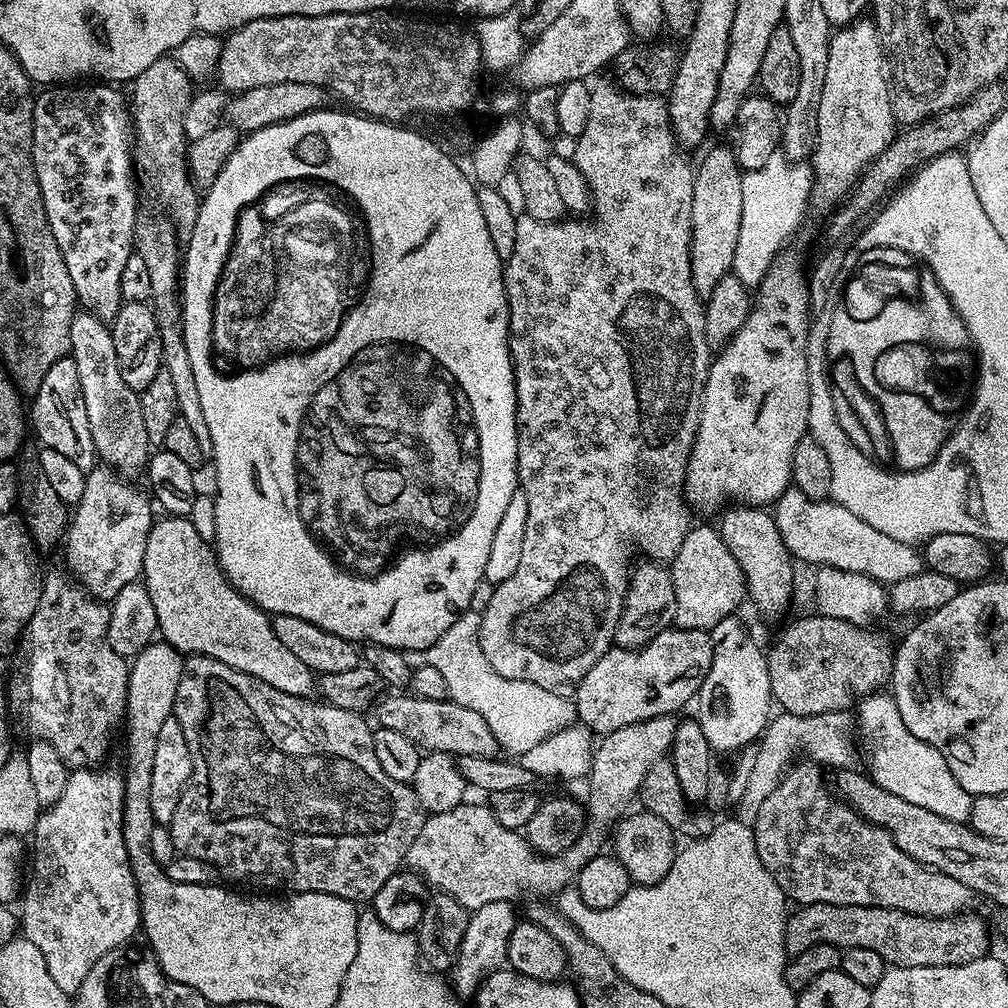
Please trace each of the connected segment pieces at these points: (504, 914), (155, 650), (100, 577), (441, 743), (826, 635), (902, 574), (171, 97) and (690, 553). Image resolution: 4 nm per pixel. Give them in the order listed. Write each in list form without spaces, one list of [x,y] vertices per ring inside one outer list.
[[[511,900],[489,902],[488,905],[475,909],[469,915],[466,932],[462,935],[461,944],[457,948],[450,967],[450,988],[457,997],[475,997],[482,982],[486,982],[490,974],[500,971],[507,965],[510,934],[514,934],[518,923],[516,906]]]
[[[163,642],[146,644],[131,661],[128,674],[128,768],[124,780],[123,838],[128,856],[151,854],[154,851],[152,831],[158,828],[150,810],[150,770],[154,770],[154,746],[158,746],[158,730],[166,718],[174,715],[178,682],[182,682],[185,657],[174,646]]]
[[[97,466],[87,473],[86,490],[74,505],[66,533],[67,567],[71,575],[87,588],[90,595],[105,602],[115,600],[123,588],[141,579],[146,538],[154,523],[154,504],[149,493],[143,487],[135,488],[123,478],[128,479],[112,466]]]
[[[415,694],[381,695],[375,705],[376,724],[382,728],[398,730],[398,734],[406,734],[410,742],[419,744],[428,752],[447,752],[454,757],[462,756],[496,756],[498,745],[494,730],[486,726],[486,718],[478,714],[478,710],[470,710],[455,699],[427,700]]]
[[[813,614],[796,620],[784,628],[784,633],[767,649],[768,669],[770,670],[770,690],[772,699],[783,711],[799,716],[813,716],[827,712],[844,712],[852,704],[852,696],[863,698],[879,693],[880,688],[892,679],[893,641],[879,636],[867,627],[842,622],[838,618],[830,618]]]
[[[792,486],[776,501],[774,515],[778,534],[782,534],[782,542],[786,542],[797,561],[805,560],[815,566],[857,572],[885,586],[902,582],[902,578],[914,578],[914,574],[925,571],[926,565],[919,547],[890,538],[890,534],[882,530],[874,530],[870,522],[862,522],[858,514],[850,514],[846,506],[831,499],[808,500],[806,494]]]
[[[167,56],[161,57],[153,65],[148,66],[132,82],[134,92],[132,96],[130,94],[133,129],[137,146],[134,152],[134,170],[139,185],[143,189],[145,187],[149,194],[168,210],[169,213],[167,212],[167,215],[176,226],[177,239],[182,242],[186,242],[194,232],[194,225],[198,218],[198,210],[202,199],[188,169],[188,149],[190,144],[184,134],[186,108],[188,108],[194,95],[194,87],[192,88],[192,85],[194,84],[191,77],[183,70],[178,61],[173,57]]]
[[[689,527],[678,554],[670,561],[670,571],[676,599],[675,627],[710,630],[722,622],[722,618],[733,615],[740,603],[745,603],[746,585],[742,566],[734,562],[734,554],[726,550],[726,542],[722,542],[715,527]]]

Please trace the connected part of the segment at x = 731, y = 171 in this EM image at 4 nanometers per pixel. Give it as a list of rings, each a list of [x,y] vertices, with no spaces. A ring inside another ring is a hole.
[[[731,147],[710,149],[708,157],[695,169],[690,274],[694,288],[701,298],[713,296],[722,278],[733,271],[742,223],[743,177],[744,172]]]

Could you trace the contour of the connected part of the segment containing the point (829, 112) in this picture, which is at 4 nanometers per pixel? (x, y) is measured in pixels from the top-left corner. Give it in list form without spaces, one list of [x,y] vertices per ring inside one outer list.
[[[861,18],[854,24],[841,27],[830,42],[830,58],[826,58],[826,82],[822,86],[822,103],[818,106],[818,134],[813,153],[811,207],[825,214],[831,213],[851,192],[868,164],[890,146],[896,137],[898,121],[892,109],[890,76],[886,71],[884,47],[880,44],[880,31],[871,19]]]

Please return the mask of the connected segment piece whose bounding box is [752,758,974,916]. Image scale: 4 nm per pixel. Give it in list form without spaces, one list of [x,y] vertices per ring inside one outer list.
[[[807,758],[793,763],[770,798],[762,802],[762,810],[758,810],[758,818],[752,824],[758,858],[762,858],[762,866],[774,874],[774,882],[778,882],[789,901],[797,905],[889,908],[919,916],[958,916],[973,907],[974,893],[971,888],[962,886],[962,882],[958,882],[958,878],[950,878],[950,874],[936,872],[910,858],[906,850],[896,845],[888,831],[865,820],[853,808],[849,808],[843,799],[833,795],[829,785],[828,788],[824,785],[824,776],[820,772],[823,772],[821,765]]]

